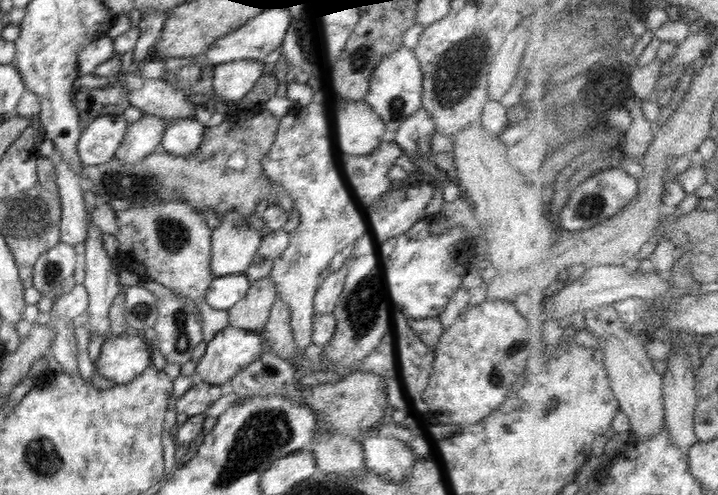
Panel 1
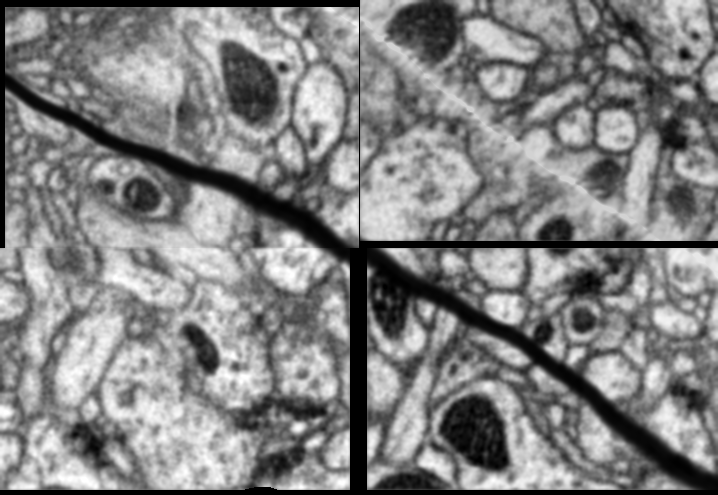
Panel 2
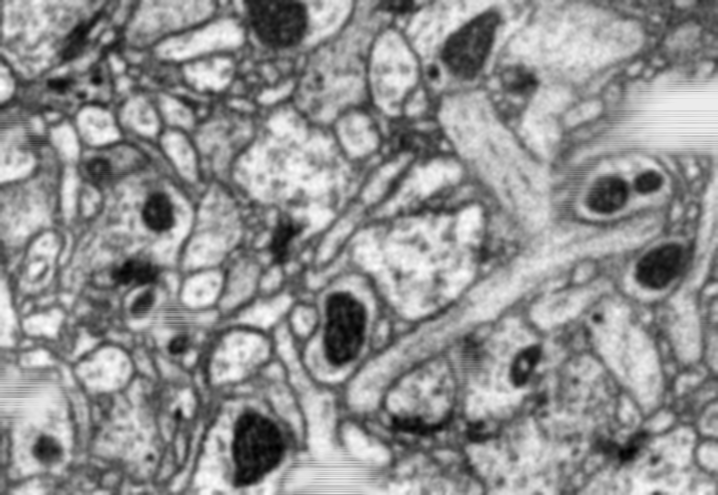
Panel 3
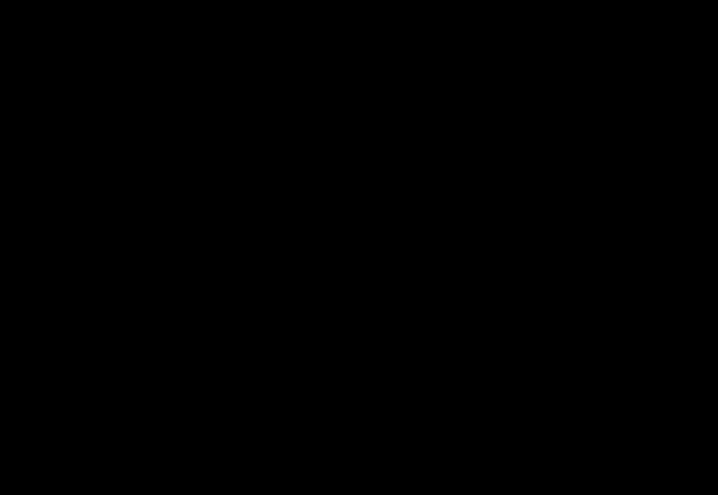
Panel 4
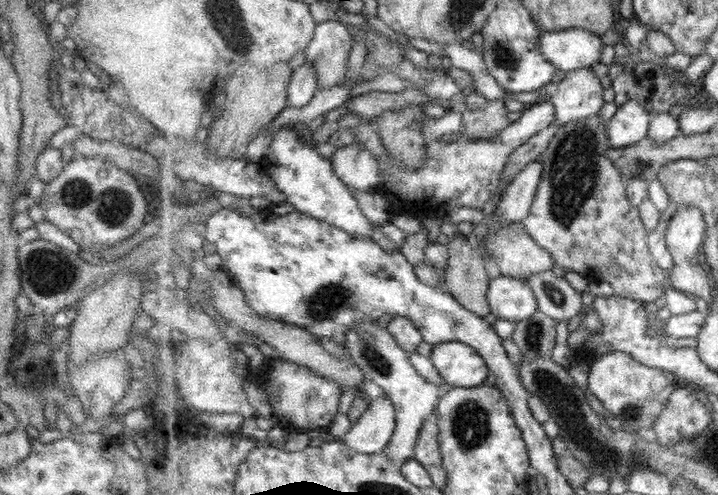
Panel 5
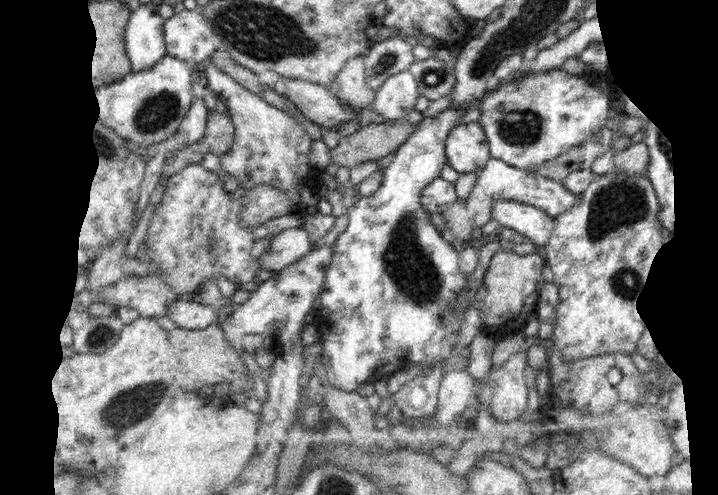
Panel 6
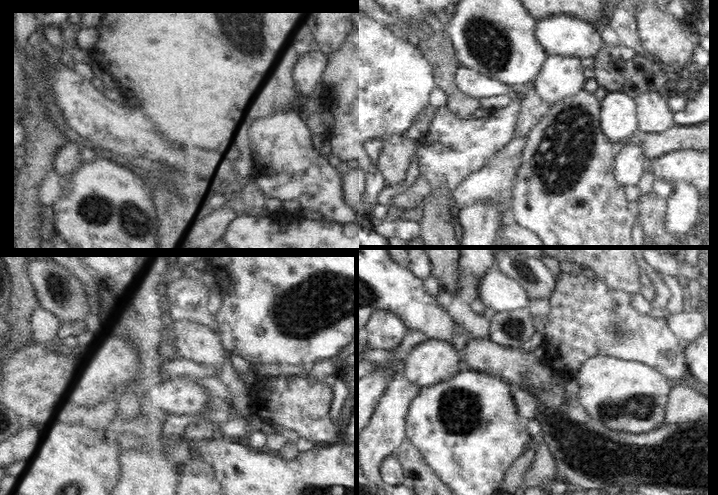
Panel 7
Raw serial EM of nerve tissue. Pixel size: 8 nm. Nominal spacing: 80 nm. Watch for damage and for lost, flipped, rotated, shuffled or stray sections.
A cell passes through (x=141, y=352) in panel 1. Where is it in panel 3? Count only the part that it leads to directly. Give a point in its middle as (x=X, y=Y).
(x=107, y=370)

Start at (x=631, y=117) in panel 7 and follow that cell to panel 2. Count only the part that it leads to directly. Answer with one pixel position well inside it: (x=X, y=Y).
(x=617, y=129)

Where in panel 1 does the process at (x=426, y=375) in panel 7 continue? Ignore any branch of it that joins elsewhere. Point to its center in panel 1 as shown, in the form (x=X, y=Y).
(x=228, y=351)

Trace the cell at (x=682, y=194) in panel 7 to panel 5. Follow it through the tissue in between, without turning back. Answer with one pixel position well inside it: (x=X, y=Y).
(x=686, y=236)

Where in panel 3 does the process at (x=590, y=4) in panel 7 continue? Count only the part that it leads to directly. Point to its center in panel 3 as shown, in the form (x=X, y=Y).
(x=167, y=3)

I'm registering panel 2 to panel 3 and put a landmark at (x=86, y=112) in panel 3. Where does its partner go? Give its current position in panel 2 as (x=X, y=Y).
(x=626, y=112)

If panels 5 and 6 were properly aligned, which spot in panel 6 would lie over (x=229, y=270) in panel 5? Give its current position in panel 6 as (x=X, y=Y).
(x=390, y=368)

